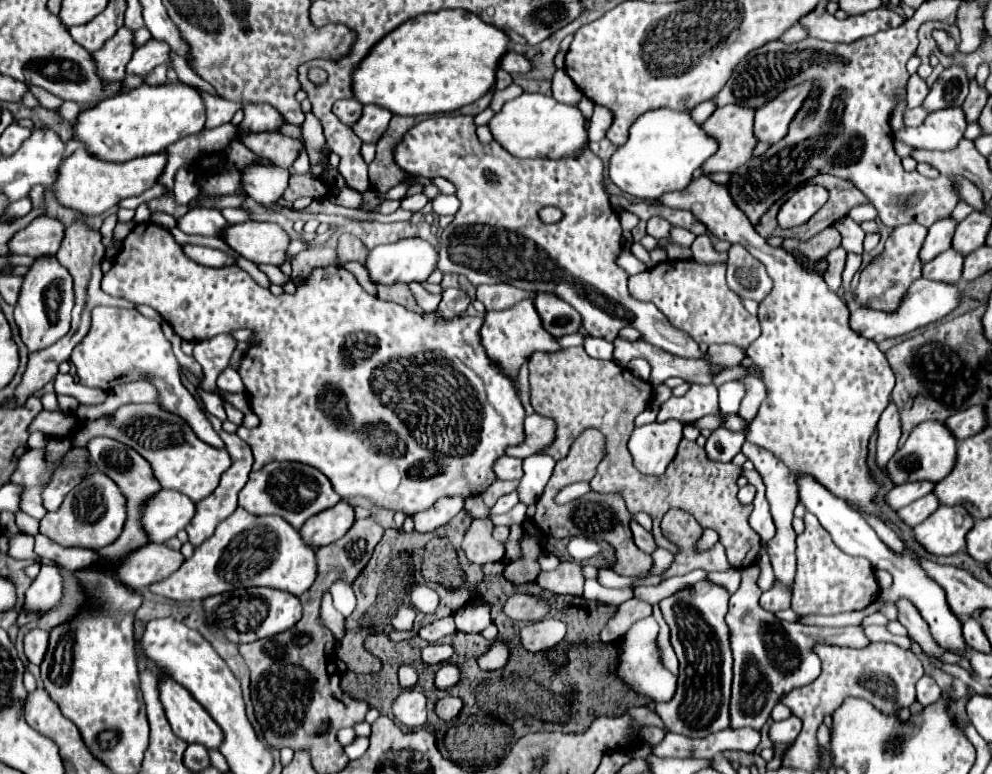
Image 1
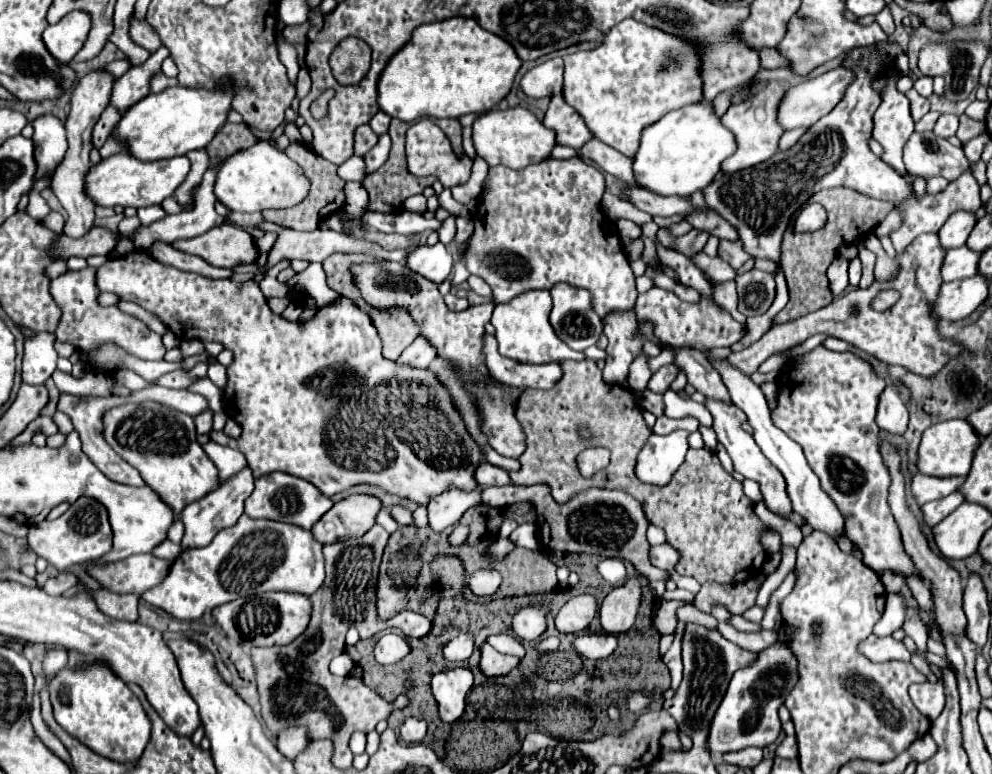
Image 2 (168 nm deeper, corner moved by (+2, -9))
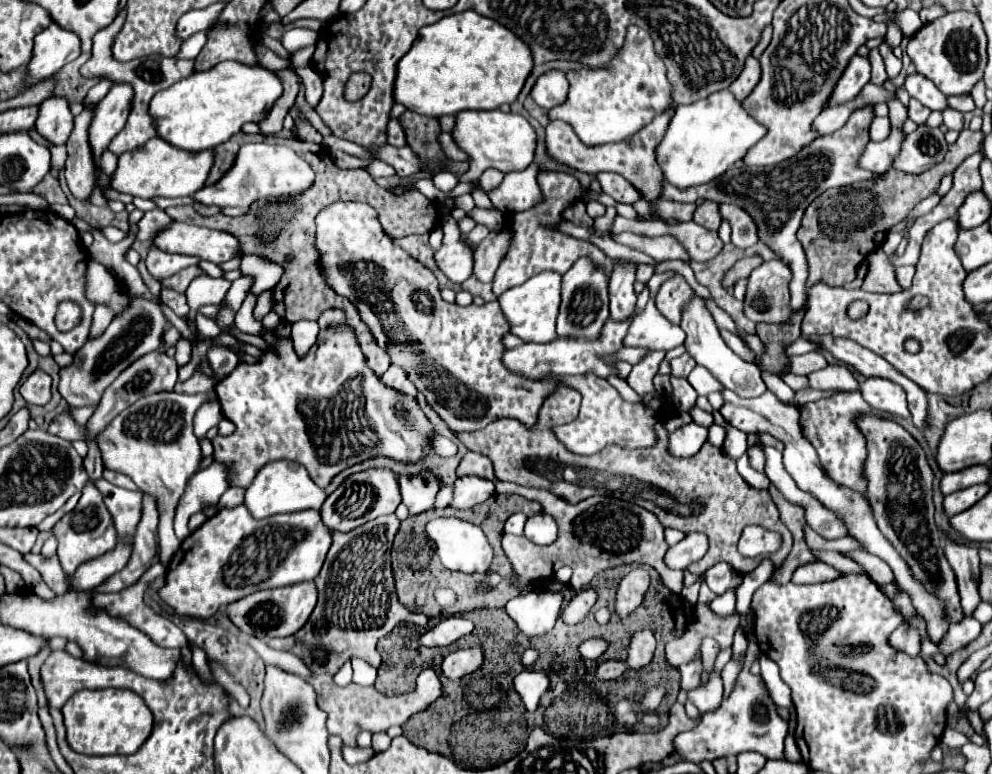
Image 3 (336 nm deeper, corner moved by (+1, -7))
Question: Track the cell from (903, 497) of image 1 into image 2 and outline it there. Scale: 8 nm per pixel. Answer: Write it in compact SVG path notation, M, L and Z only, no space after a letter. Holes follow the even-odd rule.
M913 476L911 482L911 494L919 506L931 502L931 500L941 500L943 496L953 494L965 478L933 478L933 476Z

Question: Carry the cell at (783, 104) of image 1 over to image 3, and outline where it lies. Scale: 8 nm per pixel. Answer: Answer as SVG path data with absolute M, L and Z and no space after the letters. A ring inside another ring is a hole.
M854 56L830 96L830 106L852 100L868 82L870 82L870 60L866 56Z

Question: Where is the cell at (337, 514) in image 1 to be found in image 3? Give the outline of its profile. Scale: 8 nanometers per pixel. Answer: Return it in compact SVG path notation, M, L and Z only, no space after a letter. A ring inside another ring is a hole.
M368 468L356 474L350 474L326 500L320 508L320 516L330 530L350 532L356 526L362 526L368 520L374 520L382 514L392 514L400 504L400 490L396 476L390 468Z

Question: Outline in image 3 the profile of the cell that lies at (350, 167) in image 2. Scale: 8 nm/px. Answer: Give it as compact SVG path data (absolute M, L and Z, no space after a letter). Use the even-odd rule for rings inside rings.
M374 160L374 162L370 164L368 172L370 172L370 176L374 176L374 178L394 176L394 168L392 168L392 166L388 166L388 164L386 164L386 162L382 162L382 160Z

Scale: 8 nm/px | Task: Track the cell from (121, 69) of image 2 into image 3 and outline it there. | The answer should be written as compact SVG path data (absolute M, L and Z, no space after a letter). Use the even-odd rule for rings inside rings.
M100 80L94 88L90 88L90 92L86 94L86 98L84 98L84 106L94 106L94 104L98 104L106 94L108 94L108 90L110 90L110 86L112 86L112 82L108 82L108 80Z

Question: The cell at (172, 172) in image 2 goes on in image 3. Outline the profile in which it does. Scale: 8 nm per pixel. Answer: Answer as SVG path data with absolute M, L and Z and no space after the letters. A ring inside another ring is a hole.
M152 138L144 146L124 152L118 160L118 168L112 176L110 186L118 192L140 196L140 198L178 198L178 196L192 196L200 190L214 166L214 150L176 150L176 146L168 146L162 138Z

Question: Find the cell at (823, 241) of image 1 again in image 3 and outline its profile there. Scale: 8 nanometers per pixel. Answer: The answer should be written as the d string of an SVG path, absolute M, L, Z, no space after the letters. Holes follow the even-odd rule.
M752 256L752 258L740 258L726 274L724 274L724 280L722 280L722 286L726 290L732 290L732 282L736 282L736 278L742 278L742 276L748 276L756 266L760 266L764 260L760 256Z

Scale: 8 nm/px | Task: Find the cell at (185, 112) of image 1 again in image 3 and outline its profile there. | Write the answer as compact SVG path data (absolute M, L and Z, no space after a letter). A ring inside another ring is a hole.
M220 62L208 72L194 72L172 84L168 90L158 92L150 102L150 114L158 122L158 136L166 142L184 150L206 150L228 142L228 138L238 134L246 122L262 122L268 116L268 110L272 110L272 106L280 98L282 90L284 88L276 72L264 68L262 64L248 66L240 62Z

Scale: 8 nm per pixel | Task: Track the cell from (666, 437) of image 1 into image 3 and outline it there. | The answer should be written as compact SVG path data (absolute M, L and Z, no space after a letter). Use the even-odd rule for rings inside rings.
M690 422L670 434L668 450L674 456L694 456L702 448L706 438L708 438L708 428Z

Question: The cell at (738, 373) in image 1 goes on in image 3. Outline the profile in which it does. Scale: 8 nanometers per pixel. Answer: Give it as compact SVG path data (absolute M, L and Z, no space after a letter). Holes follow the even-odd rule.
M784 374L782 376L782 380L794 390L794 392L798 392L798 390L802 390L802 388L806 388L808 386L808 376L796 376L796 374Z

